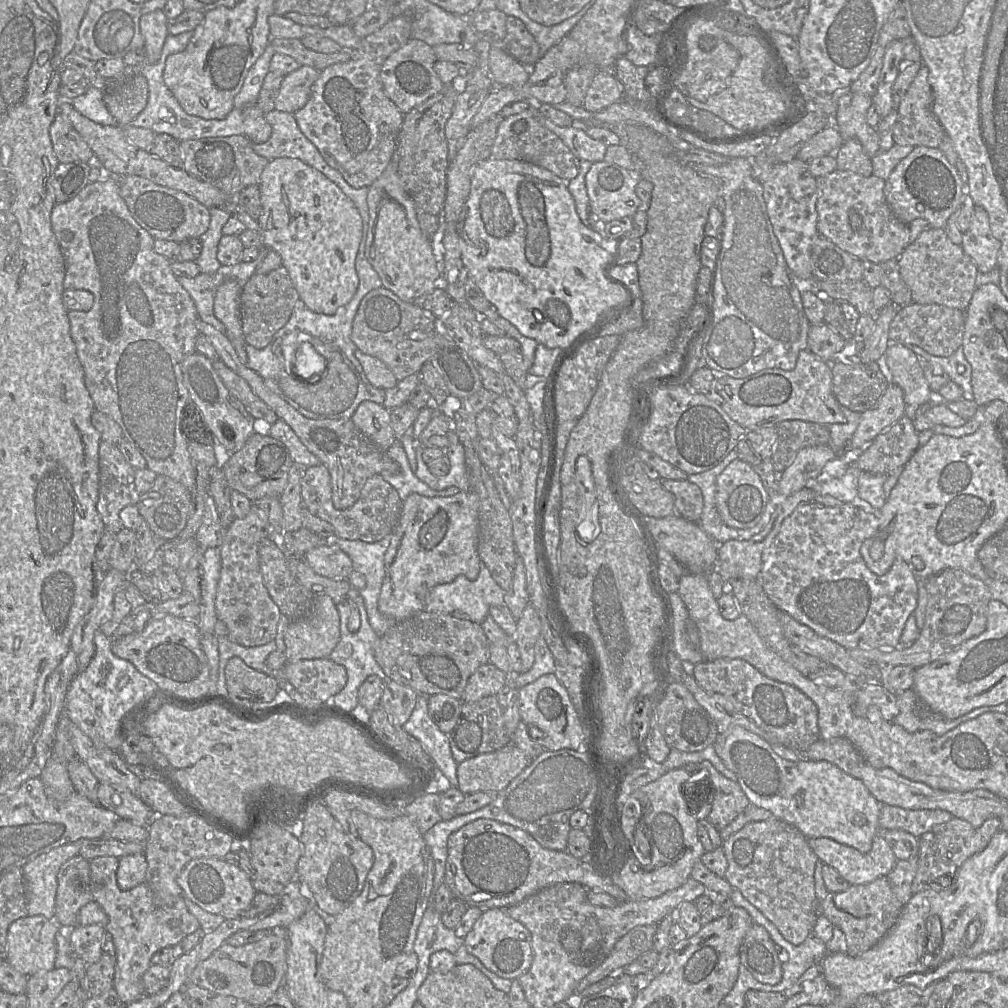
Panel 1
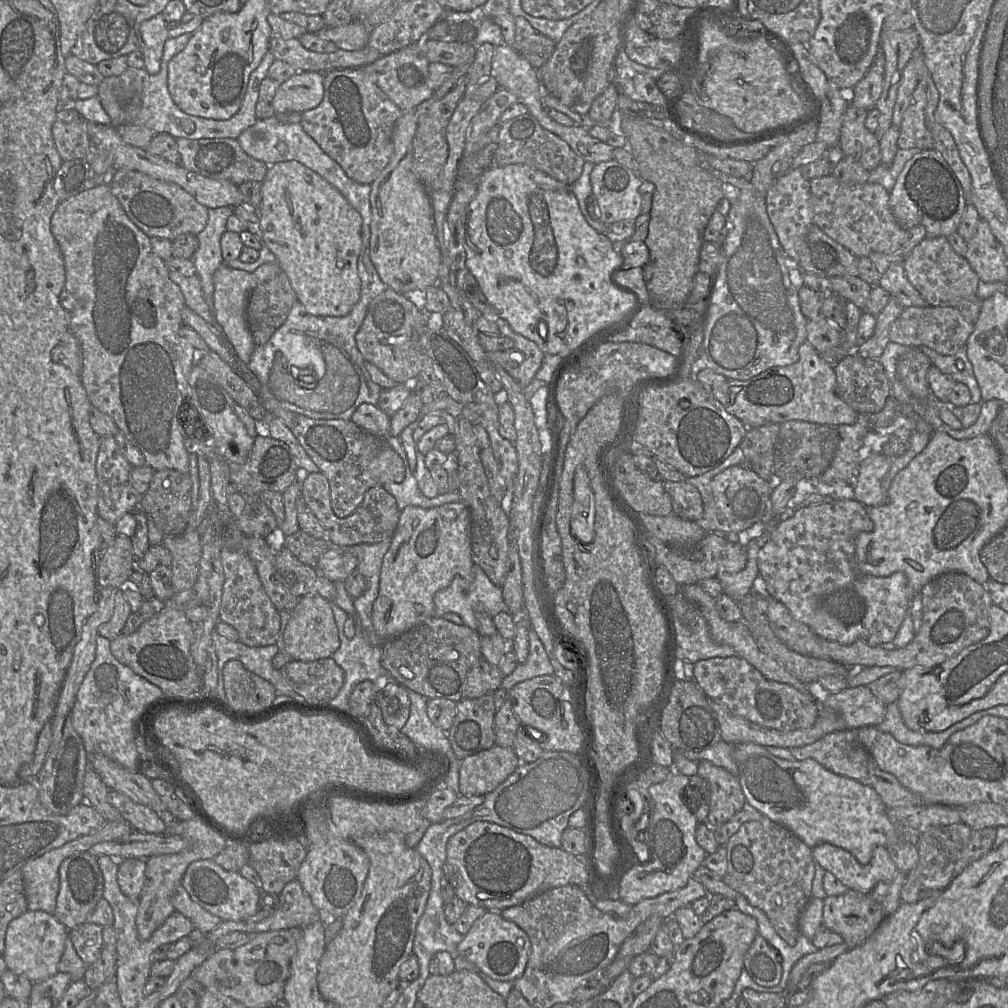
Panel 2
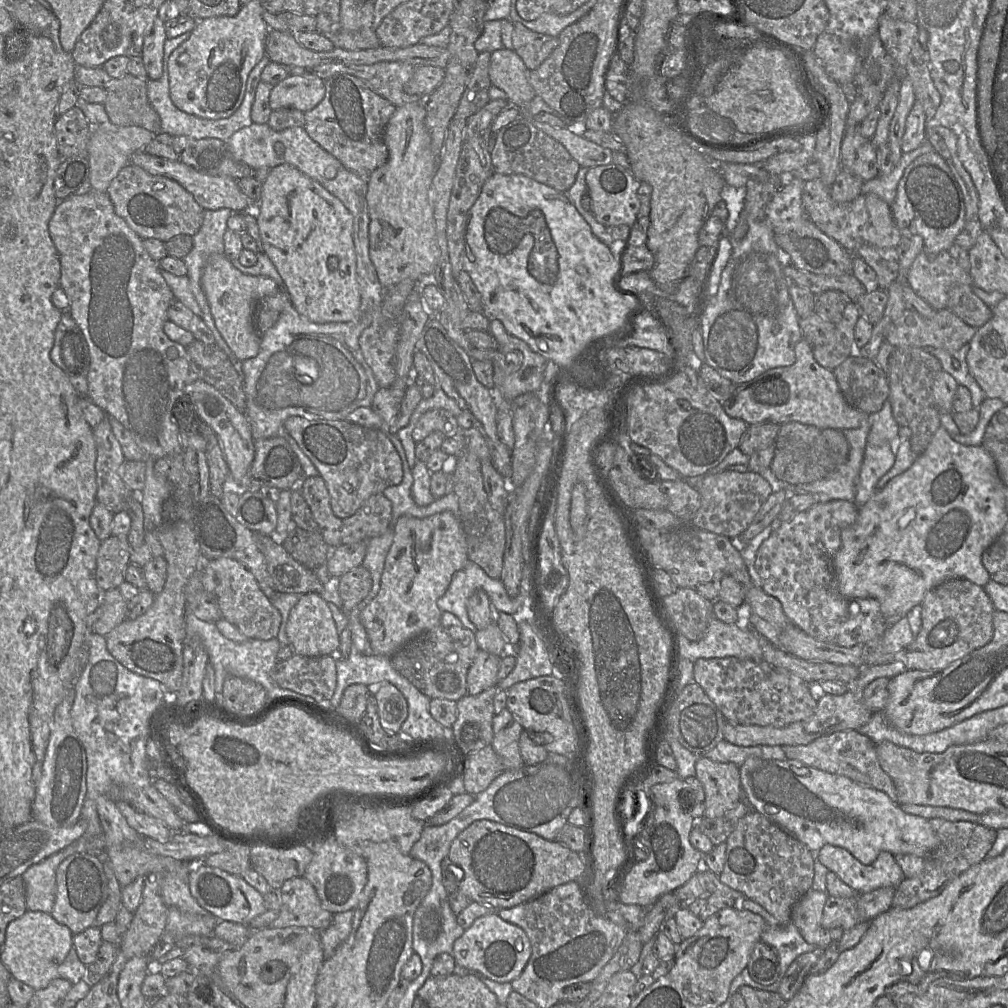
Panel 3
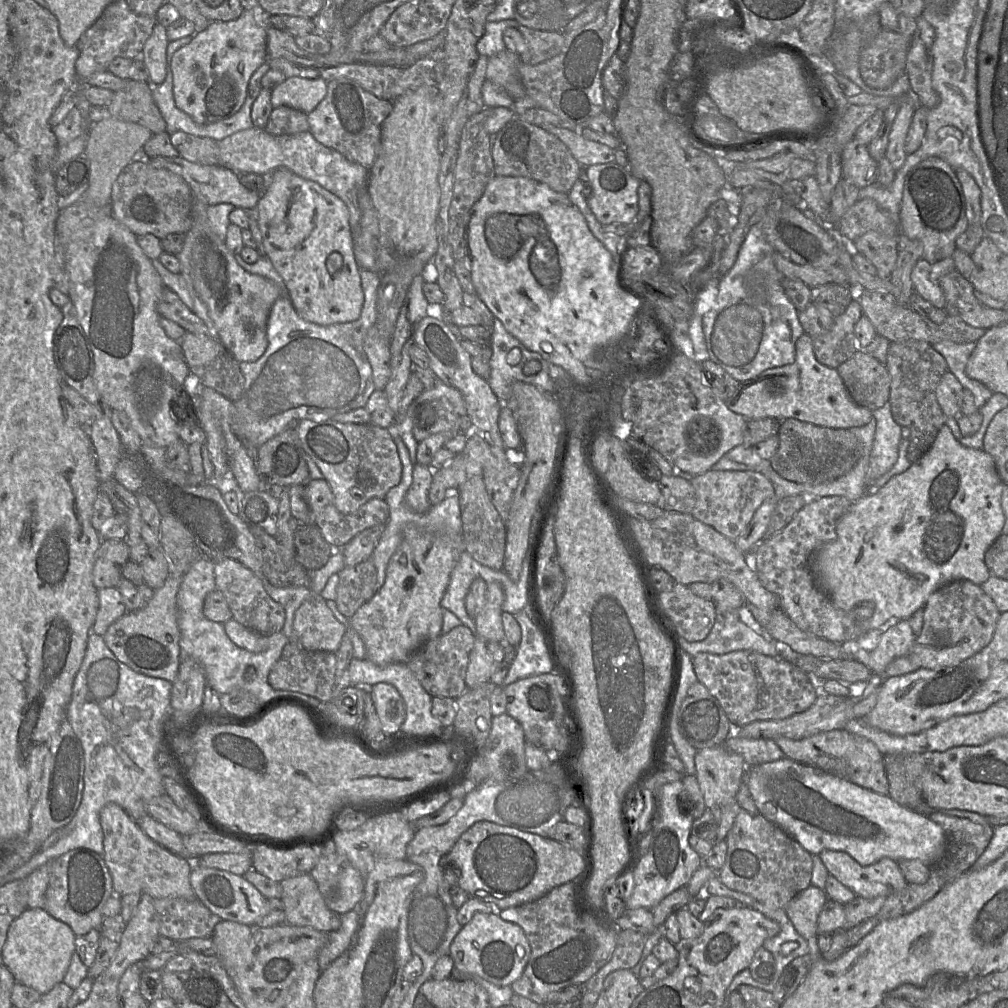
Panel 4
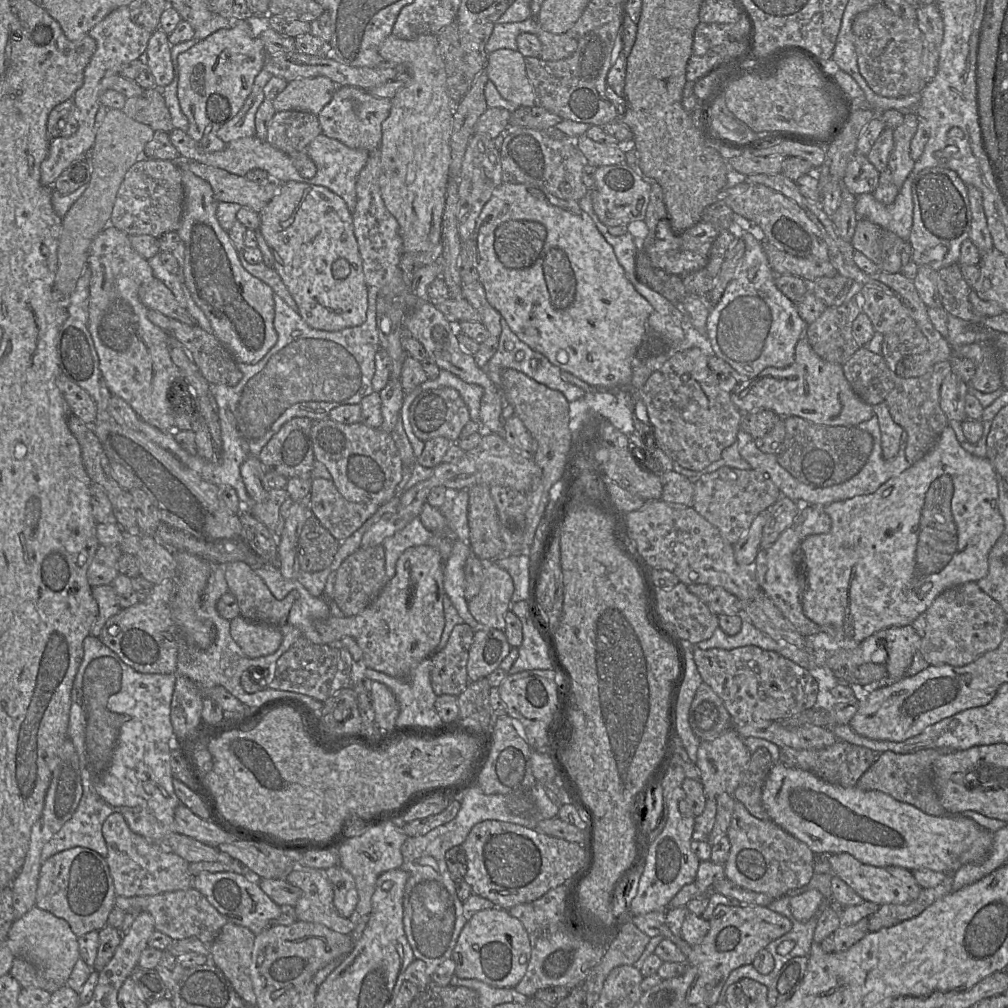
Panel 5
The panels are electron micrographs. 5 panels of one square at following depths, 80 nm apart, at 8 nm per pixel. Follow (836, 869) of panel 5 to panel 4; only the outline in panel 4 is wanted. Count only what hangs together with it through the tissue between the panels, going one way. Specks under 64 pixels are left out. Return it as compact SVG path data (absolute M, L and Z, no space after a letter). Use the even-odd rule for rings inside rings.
M824 850L820 858L829 874L851 889L857 897L888 897L908 884L898 862L888 857L870 866L860 865L843 851Z

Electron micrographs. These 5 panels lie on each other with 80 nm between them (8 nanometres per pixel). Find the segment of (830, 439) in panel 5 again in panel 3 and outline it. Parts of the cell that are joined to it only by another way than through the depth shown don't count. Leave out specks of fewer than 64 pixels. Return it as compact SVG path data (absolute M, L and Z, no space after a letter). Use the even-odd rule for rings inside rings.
M790 421L780 425L770 469L779 480L789 485L821 481L843 468L849 451L849 443L842 430Z

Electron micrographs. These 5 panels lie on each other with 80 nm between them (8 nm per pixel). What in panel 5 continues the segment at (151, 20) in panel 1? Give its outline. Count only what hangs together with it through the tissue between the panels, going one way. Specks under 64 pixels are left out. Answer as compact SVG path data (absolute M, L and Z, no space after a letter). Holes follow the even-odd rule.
M159 27L152 32L147 49L142 56L152 72L158 88L169 85L174 77L171 47L168 35Z

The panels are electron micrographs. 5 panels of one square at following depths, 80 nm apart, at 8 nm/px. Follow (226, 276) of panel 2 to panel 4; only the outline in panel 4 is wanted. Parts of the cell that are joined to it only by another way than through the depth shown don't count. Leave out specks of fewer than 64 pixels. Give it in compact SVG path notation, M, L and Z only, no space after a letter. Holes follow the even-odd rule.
M193 198L192 228L194 244L191 256L191 277L196 293L205 303L208 314L217 330L218 339L237 362L254 362L266 351L267 322L275 301L281 297L281 291L271 280L245 271L236 261L235 255L227 248L225 240L220 239L211 229L207 217L208 205Z

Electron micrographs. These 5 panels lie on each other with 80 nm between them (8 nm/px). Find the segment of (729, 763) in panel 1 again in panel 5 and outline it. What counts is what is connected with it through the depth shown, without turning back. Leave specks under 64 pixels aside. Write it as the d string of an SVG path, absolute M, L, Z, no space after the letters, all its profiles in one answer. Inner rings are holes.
M776 763L769 771L761 800L770 820L807 844L815 855L844 852L864 864L877 867L898 866L909 871L927 869L949 875L965 865L982 862L993 843L993 833L971 818L963 815L931 816L884 792L830 784L811 772L781 763Z

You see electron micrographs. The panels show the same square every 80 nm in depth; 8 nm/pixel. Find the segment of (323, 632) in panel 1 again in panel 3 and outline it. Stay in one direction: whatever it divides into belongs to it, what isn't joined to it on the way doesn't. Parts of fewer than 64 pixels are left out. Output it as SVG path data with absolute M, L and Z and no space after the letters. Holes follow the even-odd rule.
M314 592L302 594L297 604L291 609L286 624L286 634L294 654L302 656L335 655L340 645L339 634L328 602Z

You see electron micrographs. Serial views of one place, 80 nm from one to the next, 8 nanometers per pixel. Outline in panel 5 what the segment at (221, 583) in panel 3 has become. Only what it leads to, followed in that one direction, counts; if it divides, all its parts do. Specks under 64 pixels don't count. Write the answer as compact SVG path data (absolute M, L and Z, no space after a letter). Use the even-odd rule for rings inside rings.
M232 562L226 564L223 569L228 591L236 598L239 605L240 616L250 621L264 622L275 626L287 623L289 611L298 598L296 591L291 591L284 600L279 601L271 594L264 581L246 563Z

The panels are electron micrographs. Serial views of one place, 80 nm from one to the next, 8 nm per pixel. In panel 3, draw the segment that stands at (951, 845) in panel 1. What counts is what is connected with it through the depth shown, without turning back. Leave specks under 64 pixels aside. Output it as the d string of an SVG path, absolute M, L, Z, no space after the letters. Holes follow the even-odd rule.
M940 818L929 820L938 838L937 847L924 858L922 871L913 878L904 878L895 888L892 908L908 909L938 896L956 877L973 865L986 859L991 849L996 831L992 828L969 821L951 822Z

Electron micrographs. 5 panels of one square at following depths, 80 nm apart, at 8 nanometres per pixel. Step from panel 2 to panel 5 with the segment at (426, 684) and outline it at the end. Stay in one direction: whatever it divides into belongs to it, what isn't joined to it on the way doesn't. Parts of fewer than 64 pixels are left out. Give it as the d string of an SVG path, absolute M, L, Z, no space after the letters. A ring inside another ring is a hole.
M465 623L454 626L446 646L431 656L430 680L437 696L458 696L469 683L467 662L474 630Z

